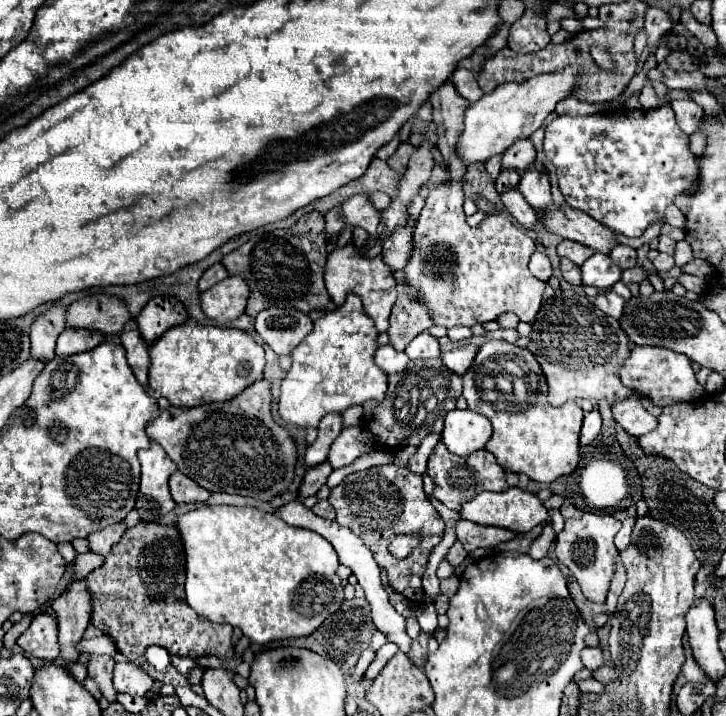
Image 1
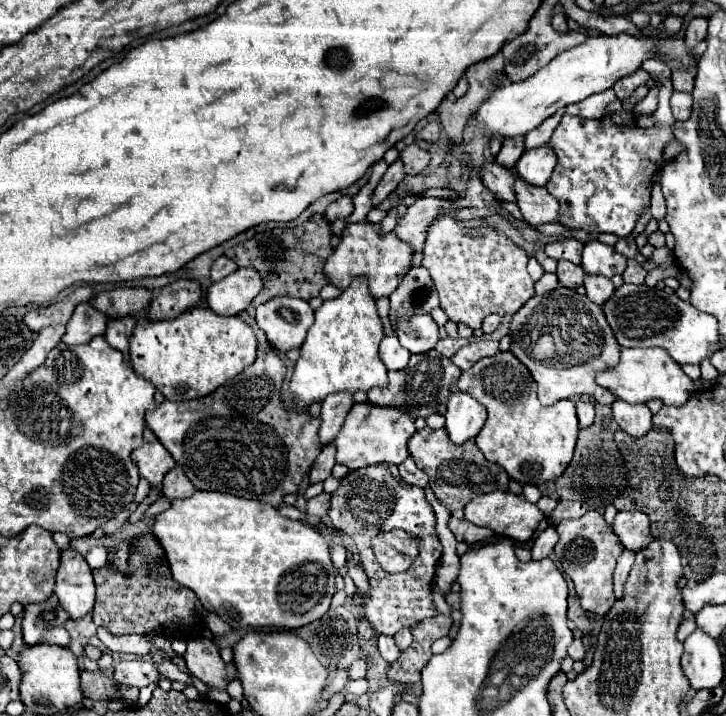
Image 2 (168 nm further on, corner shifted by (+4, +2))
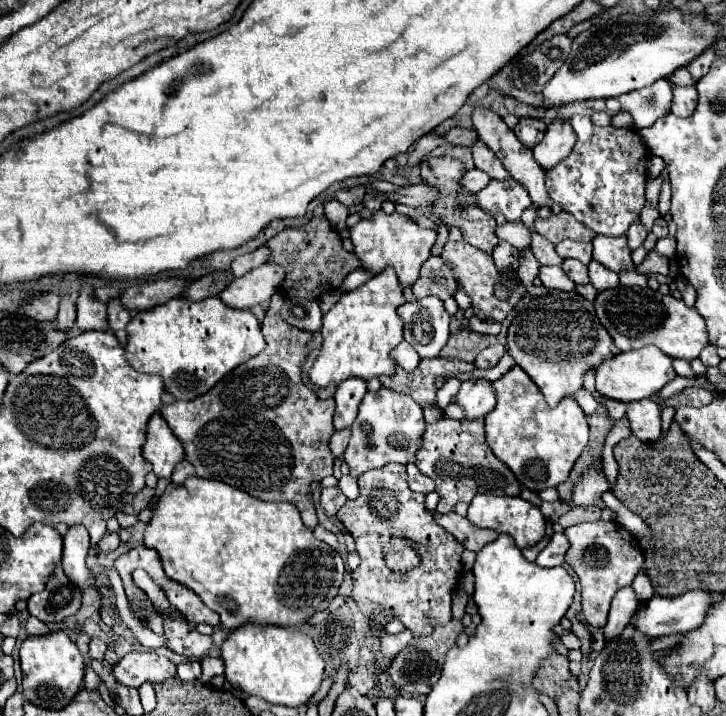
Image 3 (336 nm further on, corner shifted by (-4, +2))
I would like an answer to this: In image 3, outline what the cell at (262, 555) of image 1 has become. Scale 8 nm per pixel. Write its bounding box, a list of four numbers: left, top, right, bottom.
[144,477,344,629]

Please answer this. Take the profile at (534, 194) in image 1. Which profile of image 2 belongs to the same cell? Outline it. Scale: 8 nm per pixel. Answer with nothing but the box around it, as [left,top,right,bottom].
[516,143,556,187]

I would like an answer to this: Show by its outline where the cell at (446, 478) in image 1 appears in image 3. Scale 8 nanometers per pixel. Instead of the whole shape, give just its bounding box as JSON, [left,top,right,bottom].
[416,417,520,513]

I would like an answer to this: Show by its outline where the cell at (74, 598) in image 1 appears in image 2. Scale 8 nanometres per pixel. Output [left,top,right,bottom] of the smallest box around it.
[54,547,94,619]

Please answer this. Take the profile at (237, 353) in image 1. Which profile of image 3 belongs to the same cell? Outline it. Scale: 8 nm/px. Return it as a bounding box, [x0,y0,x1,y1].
[126,297,266,401]

